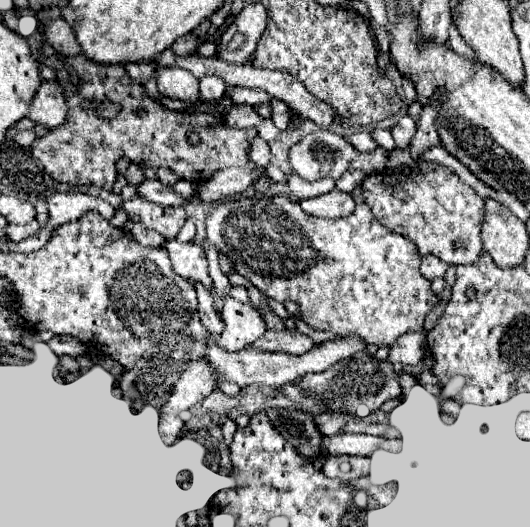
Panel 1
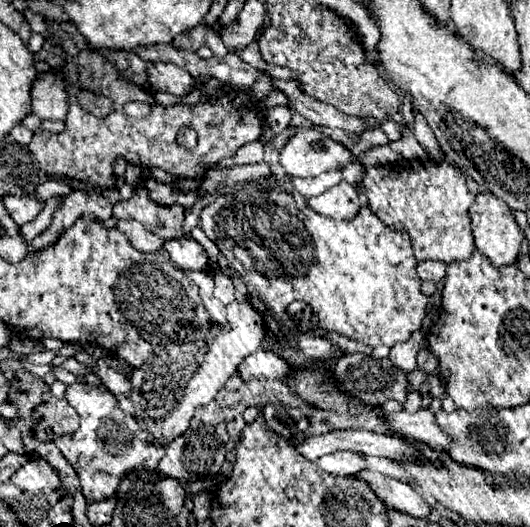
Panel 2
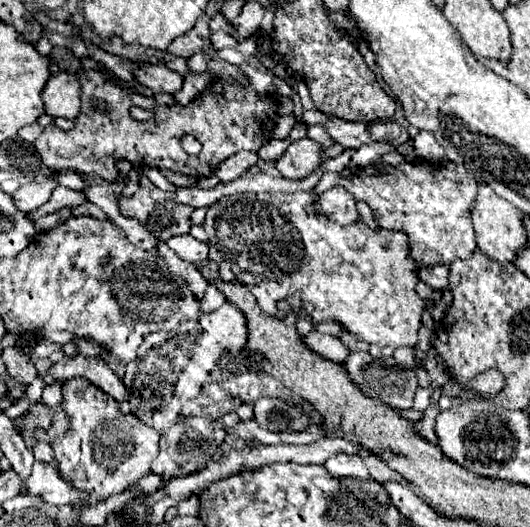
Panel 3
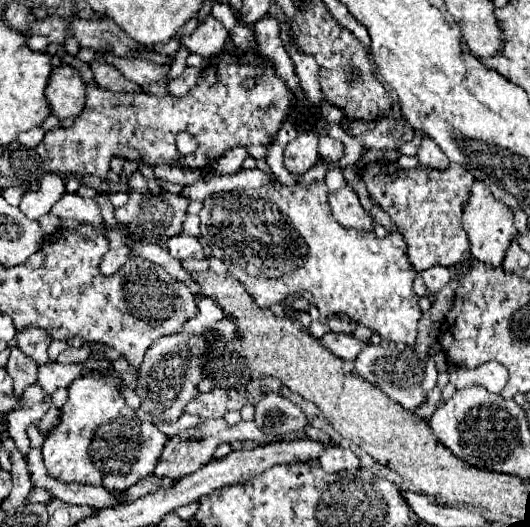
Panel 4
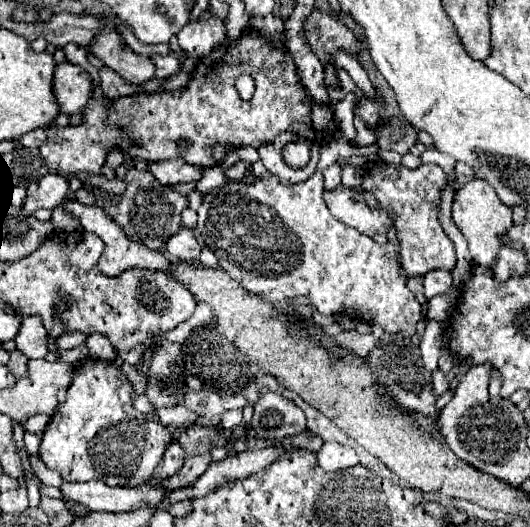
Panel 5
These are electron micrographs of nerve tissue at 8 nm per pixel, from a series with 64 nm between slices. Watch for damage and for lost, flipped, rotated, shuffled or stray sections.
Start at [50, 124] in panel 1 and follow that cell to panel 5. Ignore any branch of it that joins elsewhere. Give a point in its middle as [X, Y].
[72, 84]

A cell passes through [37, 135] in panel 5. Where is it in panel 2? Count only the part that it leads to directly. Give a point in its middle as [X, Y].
[21, 135]

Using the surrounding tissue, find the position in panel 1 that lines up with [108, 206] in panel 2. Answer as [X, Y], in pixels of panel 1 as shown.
[110, 206]

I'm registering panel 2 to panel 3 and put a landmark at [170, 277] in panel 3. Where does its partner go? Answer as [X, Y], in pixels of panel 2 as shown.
[175, 280]

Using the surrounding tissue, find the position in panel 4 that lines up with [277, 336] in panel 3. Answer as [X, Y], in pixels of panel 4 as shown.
[281, 338]

